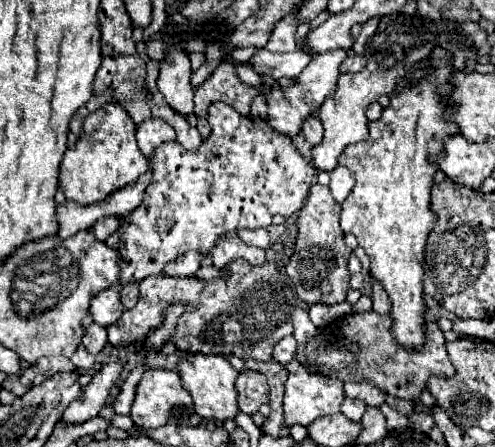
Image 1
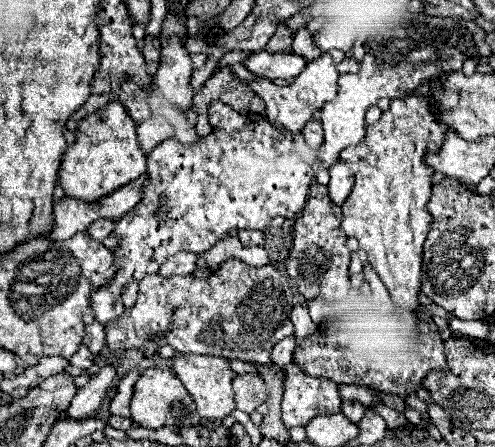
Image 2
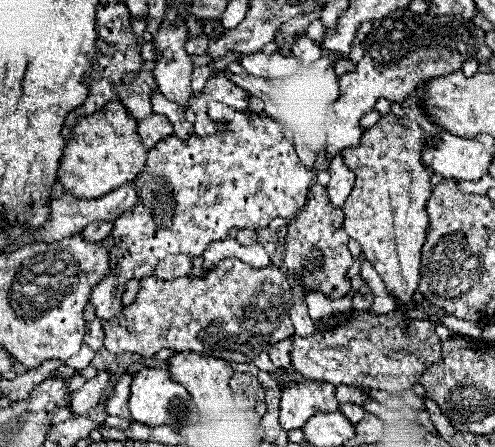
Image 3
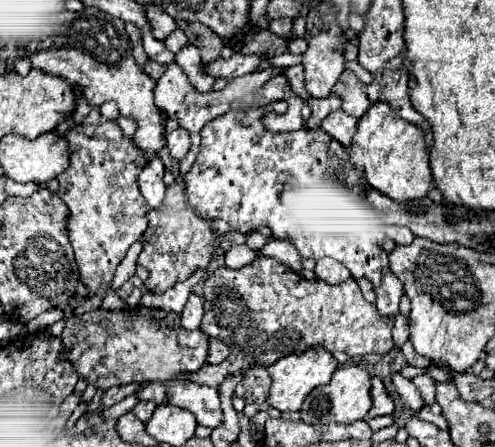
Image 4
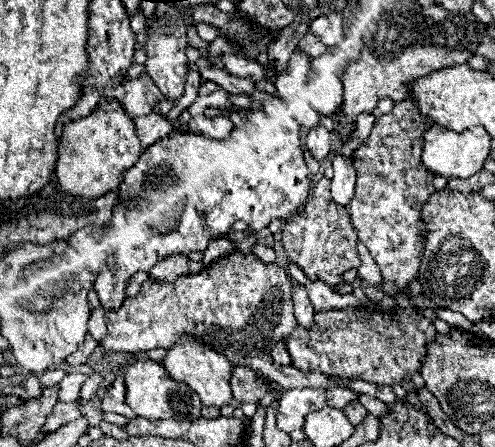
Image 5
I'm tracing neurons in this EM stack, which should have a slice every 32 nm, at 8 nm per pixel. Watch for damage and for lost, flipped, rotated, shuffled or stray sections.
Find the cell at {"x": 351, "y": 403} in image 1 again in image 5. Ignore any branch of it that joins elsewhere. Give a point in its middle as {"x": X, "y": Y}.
{"x": 356, "y": 413}

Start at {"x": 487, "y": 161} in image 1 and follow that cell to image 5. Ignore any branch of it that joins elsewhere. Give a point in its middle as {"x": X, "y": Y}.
{"x": 456, "y": 155}

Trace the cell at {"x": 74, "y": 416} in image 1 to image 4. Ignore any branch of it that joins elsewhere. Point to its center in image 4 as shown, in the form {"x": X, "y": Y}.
{"x": 408, "y": 395}

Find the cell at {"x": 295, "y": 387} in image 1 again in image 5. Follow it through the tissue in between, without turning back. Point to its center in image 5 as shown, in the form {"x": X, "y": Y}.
{"x": 297, "y": 404}

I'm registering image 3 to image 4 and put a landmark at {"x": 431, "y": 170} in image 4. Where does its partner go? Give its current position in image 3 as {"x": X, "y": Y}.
{"x": 59, "y": 161}

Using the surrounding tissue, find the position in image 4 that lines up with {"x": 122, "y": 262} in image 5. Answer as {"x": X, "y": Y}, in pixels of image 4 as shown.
{"x": 377, "y": 267}

